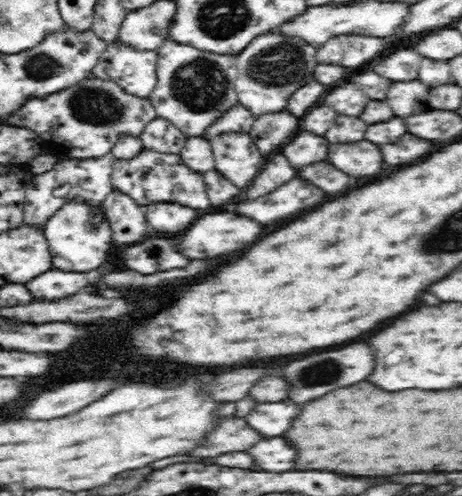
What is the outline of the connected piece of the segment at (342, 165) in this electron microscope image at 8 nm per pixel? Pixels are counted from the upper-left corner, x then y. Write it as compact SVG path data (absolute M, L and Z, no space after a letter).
M370 142L350 144L330 144L328 162L350 176L364 176L372 174L380 168L380 150Z

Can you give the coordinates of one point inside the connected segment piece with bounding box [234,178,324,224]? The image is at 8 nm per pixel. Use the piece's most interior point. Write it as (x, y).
(294, 196)

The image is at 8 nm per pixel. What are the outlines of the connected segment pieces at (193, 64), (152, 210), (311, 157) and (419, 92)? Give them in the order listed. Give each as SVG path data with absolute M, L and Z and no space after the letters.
M170 38L164 40L162 48L156 51L158 84L149 101L157 116L174 122L187 136L204 136L220 116L238 104L237 55L203 51L192 45L178 44Z
M150 204L146 210L146 222L158 232L180 232L192 224L196 212L180 204Z
M298 132L290 144L282 148L282 154L290 160L292 166L306 166L312 162L324 160L328 152L328 142L322 136L316 136L312 132Z
M412 80L412 82L392 82L388 88L388 104L396 116L408 116L416 112L428 110L428 86Z

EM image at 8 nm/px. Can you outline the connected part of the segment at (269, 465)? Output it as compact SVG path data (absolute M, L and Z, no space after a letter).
M262 438L245 451L254 460L254 465L266 472L292 470L292 452L288 452L288 444L284 444L280 438Z

